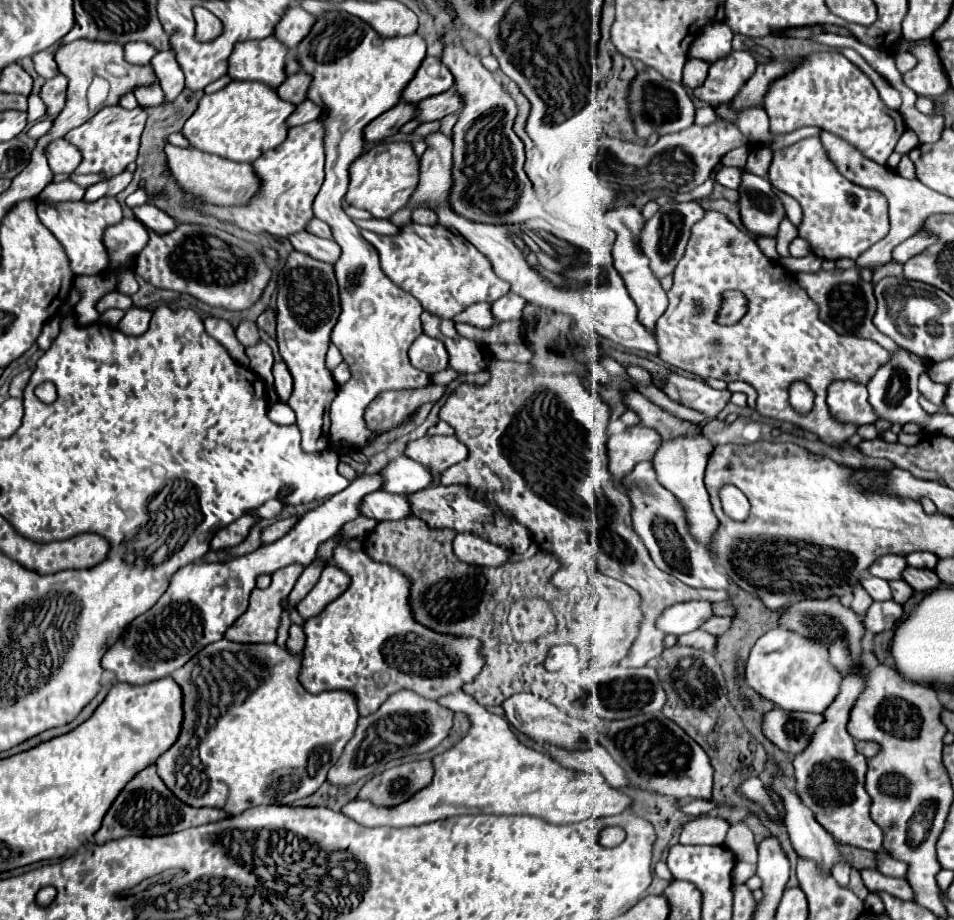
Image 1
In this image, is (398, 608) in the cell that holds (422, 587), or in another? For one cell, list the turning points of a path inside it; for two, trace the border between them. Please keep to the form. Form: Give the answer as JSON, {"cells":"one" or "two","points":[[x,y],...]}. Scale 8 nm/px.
{"cells":"two","points":[[389,564],[395,566],[401,573],[411,578],[412,587],[409,603],[412,607],[413,619],[416,619],[417,623],[431,628],[433,631]]}

